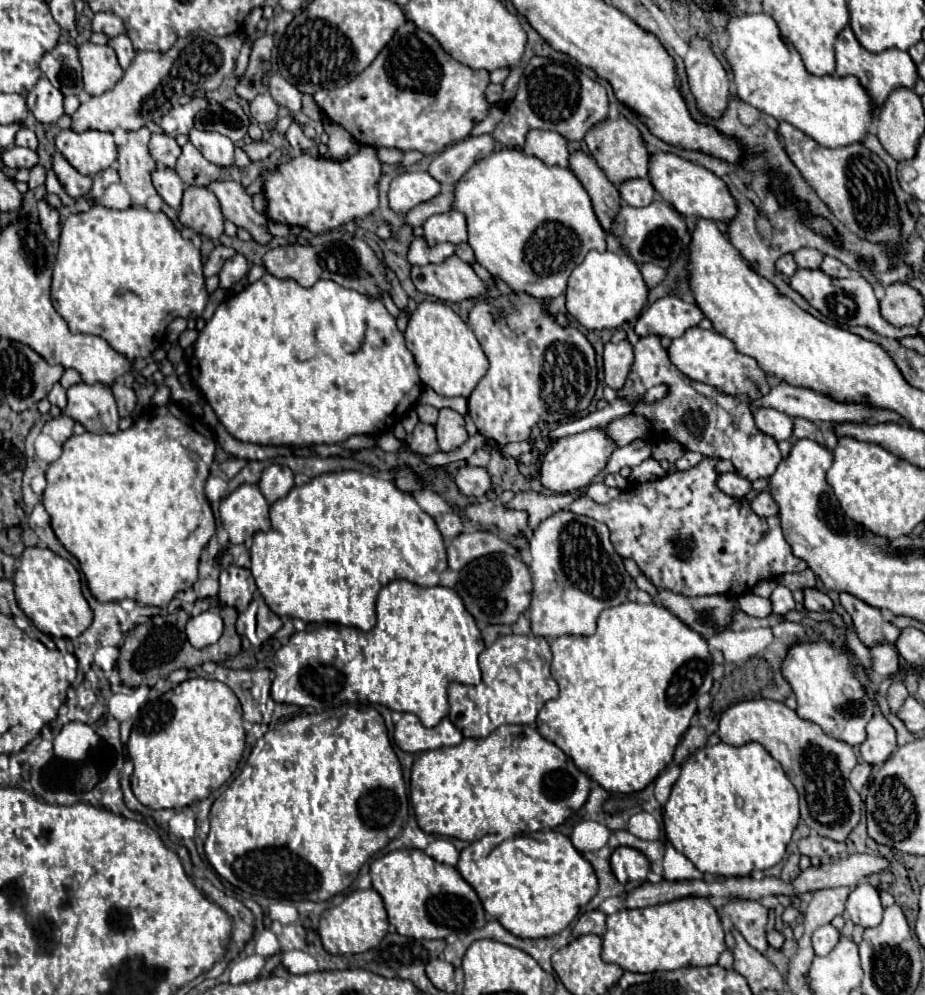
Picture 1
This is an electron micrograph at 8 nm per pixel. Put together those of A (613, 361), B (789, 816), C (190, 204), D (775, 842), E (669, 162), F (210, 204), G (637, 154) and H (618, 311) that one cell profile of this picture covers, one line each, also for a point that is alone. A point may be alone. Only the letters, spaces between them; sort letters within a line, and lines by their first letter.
A
B D
C F
E
G
H

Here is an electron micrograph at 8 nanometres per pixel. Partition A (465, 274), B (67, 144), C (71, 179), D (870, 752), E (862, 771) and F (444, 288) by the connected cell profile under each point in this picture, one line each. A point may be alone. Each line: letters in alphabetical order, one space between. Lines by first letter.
A F
B
C
D
E

